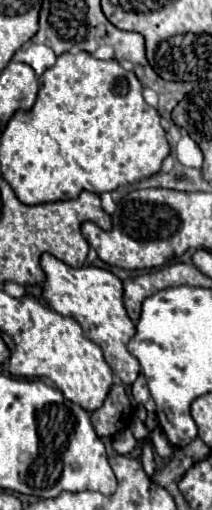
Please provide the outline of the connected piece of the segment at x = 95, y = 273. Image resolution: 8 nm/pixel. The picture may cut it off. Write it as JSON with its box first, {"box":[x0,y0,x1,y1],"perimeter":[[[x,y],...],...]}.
{"box":[40,252,140,384],"perimeter":[[[44,252],[40,256],[40,266],[46,274],[46,280],[42,284],[42,296],[46,298],[50,308],[62,316],[76,320],[82,326],[84,334],[94,344],[100,346],[112,372],[124,384],[132,384],[140,374],[138,360],[128,352],[128,342],[136,334],[136,328],[134,328],[132,320],[128,318],[124,304],[122,304],[124,290],[122,290],[120,278],[114,276],[110,270],[96,268],[96,266],[72,268],[48,252]]]}

